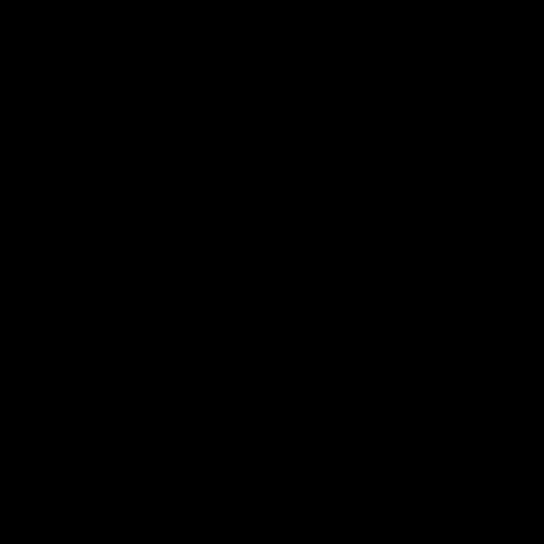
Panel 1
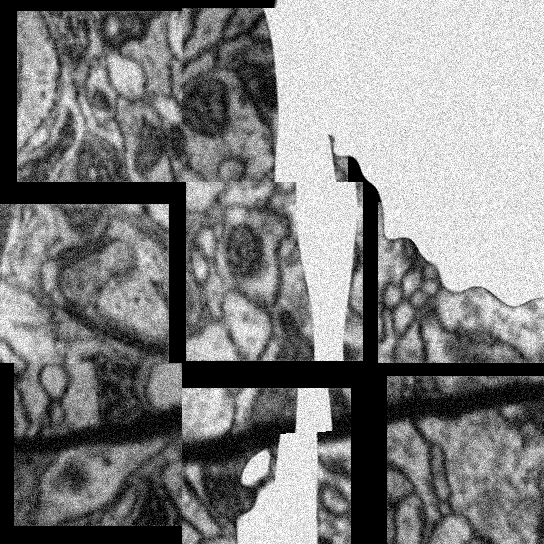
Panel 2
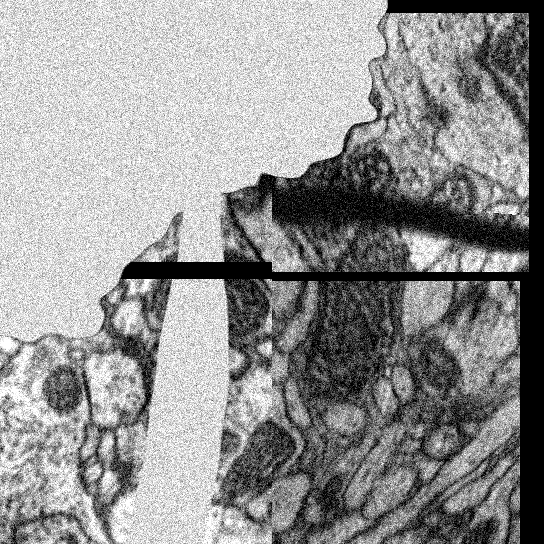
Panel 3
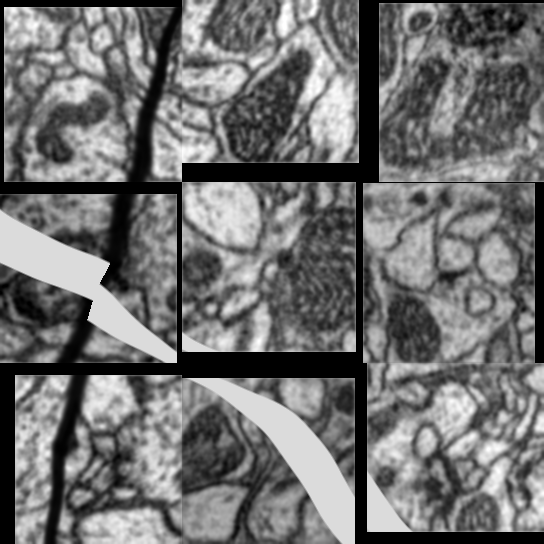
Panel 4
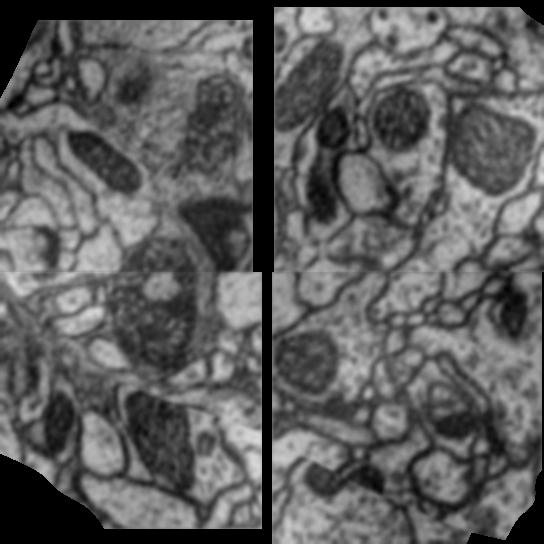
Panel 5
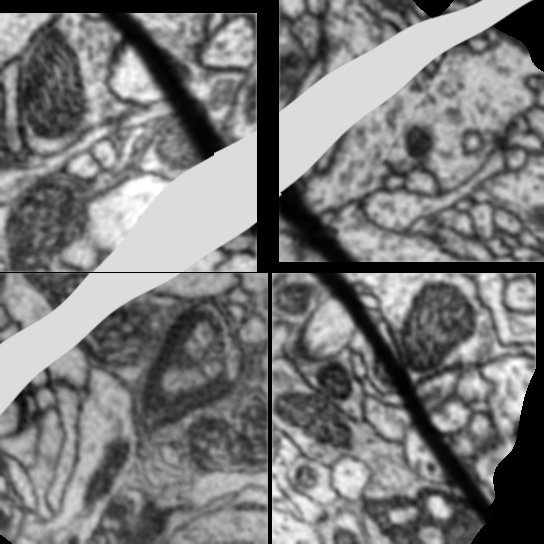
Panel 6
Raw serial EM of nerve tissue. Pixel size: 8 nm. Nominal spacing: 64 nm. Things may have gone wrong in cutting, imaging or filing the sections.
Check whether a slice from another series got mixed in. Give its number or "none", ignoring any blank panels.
none

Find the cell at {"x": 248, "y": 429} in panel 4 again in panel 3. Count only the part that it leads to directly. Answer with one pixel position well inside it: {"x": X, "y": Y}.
{"x": 298, "y": 412}

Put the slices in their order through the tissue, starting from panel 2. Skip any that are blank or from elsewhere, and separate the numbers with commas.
2, 6, 5, 3, 4

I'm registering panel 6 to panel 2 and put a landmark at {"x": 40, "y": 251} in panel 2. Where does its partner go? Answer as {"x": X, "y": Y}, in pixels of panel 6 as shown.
{"x": 156, "y": 462}

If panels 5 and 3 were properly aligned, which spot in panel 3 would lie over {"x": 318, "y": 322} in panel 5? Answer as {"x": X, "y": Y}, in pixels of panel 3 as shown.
{"x": 236, "y": 234}

